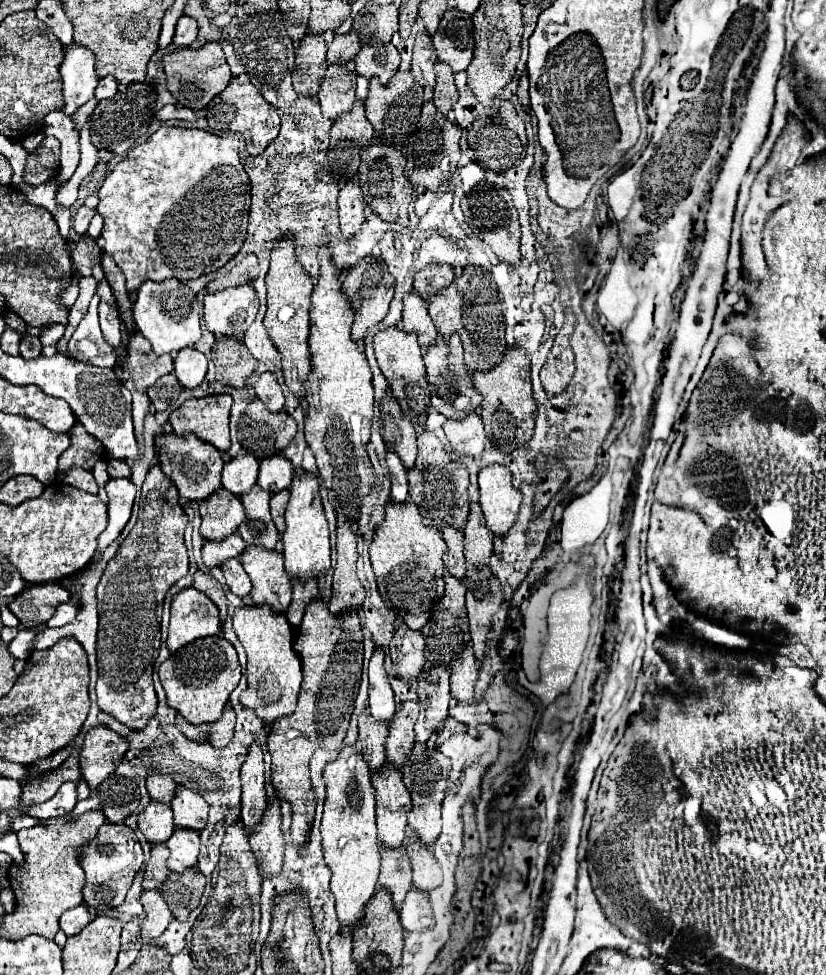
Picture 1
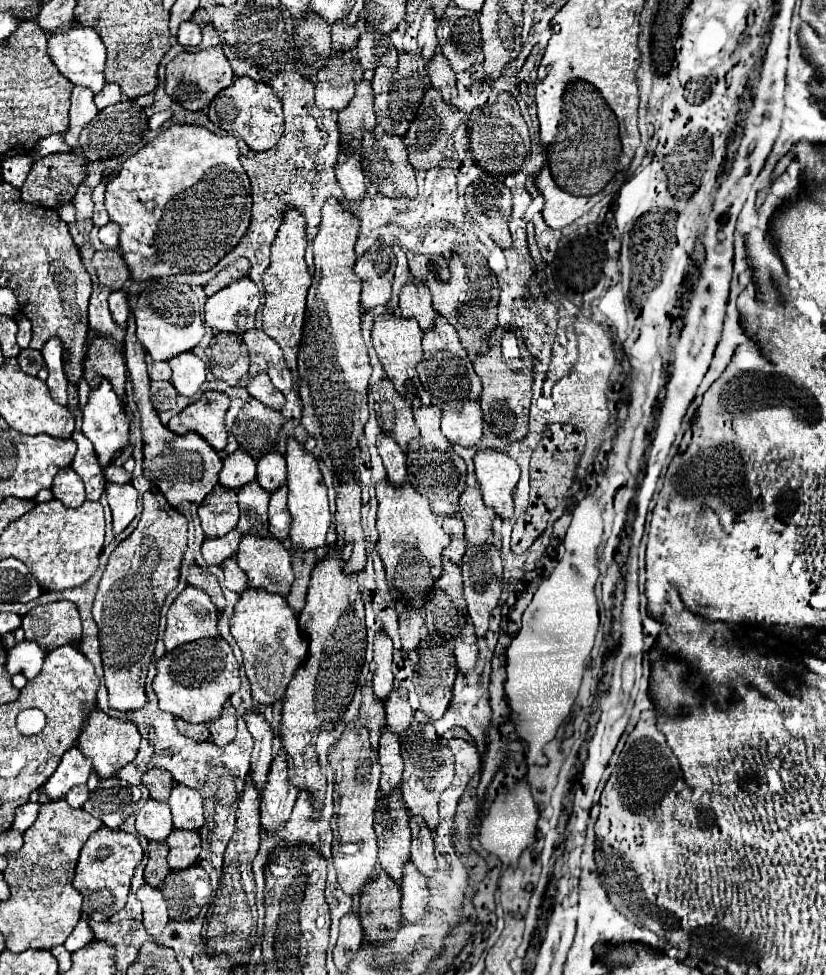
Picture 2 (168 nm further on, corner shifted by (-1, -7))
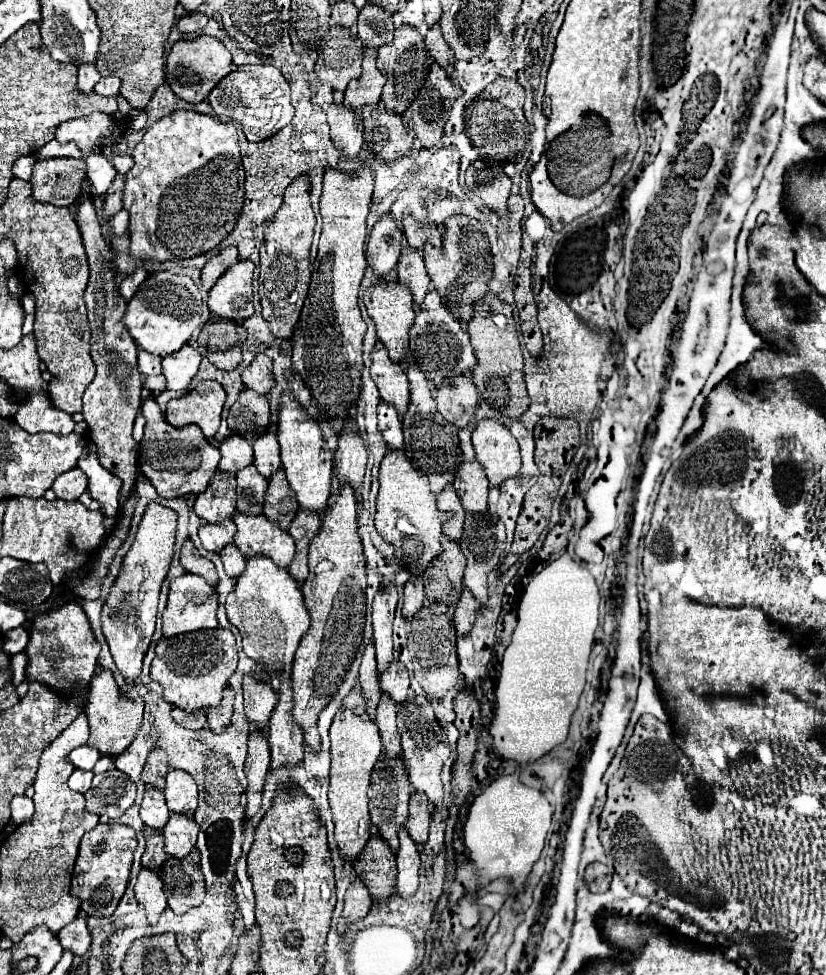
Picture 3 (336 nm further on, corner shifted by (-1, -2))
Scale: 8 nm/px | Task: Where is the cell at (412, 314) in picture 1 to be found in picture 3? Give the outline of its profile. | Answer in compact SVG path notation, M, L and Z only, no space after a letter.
M403 247L399 263L397 263L397 275L403 285L407 285L413 293L415 303L421 303L425 299L425 293L429 291L429 275L423 265L423 255L413 247Z

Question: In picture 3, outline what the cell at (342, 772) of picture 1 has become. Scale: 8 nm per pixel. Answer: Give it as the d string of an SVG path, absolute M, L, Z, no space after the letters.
M353 687L337 709L331 729L331 783L329 783L329 803L335 819L335 841L345 859L355 859L363 845L369 841L369 811L367 811L367 789L369 777L375 761L381 755L381 739L377 725L369 719L365 711L365 701L361 687Z

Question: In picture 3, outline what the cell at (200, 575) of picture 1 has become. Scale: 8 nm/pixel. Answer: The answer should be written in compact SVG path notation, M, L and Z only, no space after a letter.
M187 539L181 547L181 553L179 553L179 561L181 565L185 567L185 571L189 573L195 573L195 575L201 575L205 581L209 581L209 585L217 585L217 571L215 571L215 565L205 559L197 549L195 545Z

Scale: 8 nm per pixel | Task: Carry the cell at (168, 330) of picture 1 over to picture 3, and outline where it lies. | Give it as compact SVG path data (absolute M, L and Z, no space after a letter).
M169 271L151 273L127 303L127 311L121 321L141 349L159 357L167 357L179 351L189 341L191 333L199 327L201 303L201 293L191 277Z

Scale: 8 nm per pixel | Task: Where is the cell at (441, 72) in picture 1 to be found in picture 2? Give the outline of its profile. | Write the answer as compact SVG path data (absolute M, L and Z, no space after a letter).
M439 50L433 56L433 62L427 64L427 70L429 70L433 88L443 96L445 102L451 102L451 98L455 94L455 74Z

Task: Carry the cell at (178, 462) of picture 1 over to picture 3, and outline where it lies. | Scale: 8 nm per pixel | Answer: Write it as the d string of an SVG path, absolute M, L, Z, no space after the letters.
M155 397L145 399L143 415L147 423L145 423L143 439L139 443L141 445L139 465L141 465L141 473L153 483L159 497L173 499L173 497L183 497L187 493L193 493L193 495L203 493L217 471L219 457L221 457L219 449L205 439L205 435L197 425L185 425L181 429L175 429L173 425L169 425L161 415L159 405L155 403Z

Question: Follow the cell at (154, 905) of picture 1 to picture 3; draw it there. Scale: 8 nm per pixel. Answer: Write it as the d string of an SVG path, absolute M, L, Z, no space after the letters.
M141 869L139 879L135 883L135 899L139 905L143 905L147 919L155 923L163 909L167 907L167 897L163 893L161 879L151 869Z

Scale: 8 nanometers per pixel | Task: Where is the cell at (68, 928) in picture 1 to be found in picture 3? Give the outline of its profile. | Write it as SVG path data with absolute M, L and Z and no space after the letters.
M79 913L75 917L75 921L65 925L57 933L57 937L59 937L59 941L61 941L65 951L71 951L77 957L85 957L89 947L91 947L91 933L87 929L87 915Z

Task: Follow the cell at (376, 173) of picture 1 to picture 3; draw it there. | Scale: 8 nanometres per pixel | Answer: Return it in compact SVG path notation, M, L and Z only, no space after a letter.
M379 101L375 105L365 105L361 115L365 125L365 141L379 159L391 163L401 157L401 151L409 151L415 133L411 127L405 127L399 113L389 111L385 103Z

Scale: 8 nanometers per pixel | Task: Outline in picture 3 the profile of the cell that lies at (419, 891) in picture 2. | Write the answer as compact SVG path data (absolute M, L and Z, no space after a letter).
M407 829L399 831L401 847L397 851L397 893L401 897L411 897L419 885L419 849L415 841L409 837Z

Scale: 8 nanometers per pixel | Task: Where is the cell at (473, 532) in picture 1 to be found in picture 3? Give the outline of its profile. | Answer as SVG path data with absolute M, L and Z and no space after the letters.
M469 459L461 463L459 471L455 473L453 487L465 507L465 511L481 513L487 509L487 493L489 493L489 481L483 473L477 459Z

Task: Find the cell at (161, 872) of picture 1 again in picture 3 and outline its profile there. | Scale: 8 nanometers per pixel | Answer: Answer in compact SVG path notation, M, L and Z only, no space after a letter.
M143 827L143 833L145 833L145 841L147 841L147 849L143 853L143 867L157 869L167 859L167 853L163 851L161 831L151 829L151 827Z

